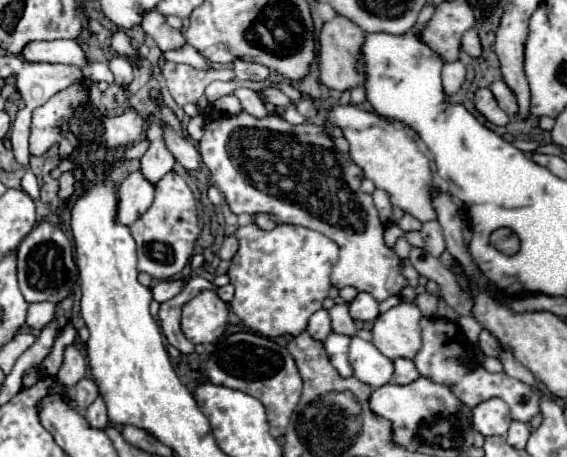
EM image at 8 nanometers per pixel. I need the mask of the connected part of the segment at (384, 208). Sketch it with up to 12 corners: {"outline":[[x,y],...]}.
{"outline":[[373,192],[375,208],[385,224],[391,222],[389,194]]}

